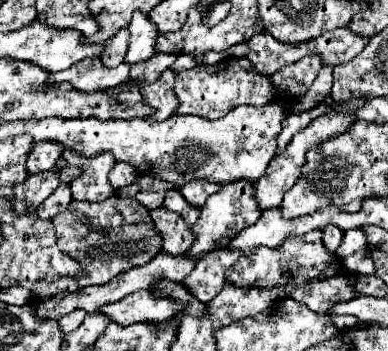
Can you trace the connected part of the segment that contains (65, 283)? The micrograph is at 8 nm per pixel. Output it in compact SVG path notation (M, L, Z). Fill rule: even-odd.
M113 194L99 204L73 200L65 212L57 214L53 218L53 224L57 230L57 246L81 264L83 274L77 278L61 276L61 278L55 278L53 282L37 280L31 288L31 296L39 302L45 300L45 294L57 294L61 290L75 292L77 288L85 288L91 284L107 284L119 272L133 268L133 266L143 266L145 262L153 260L157 256L157 252L161 252L161 232L157 232L153 220L149 216L149 210L133 198L125 200L125 198L119 198L117 194ZM109 242L117 244L115 252L105 254L105 256L95 256L95 252L99 248L107 246Z

